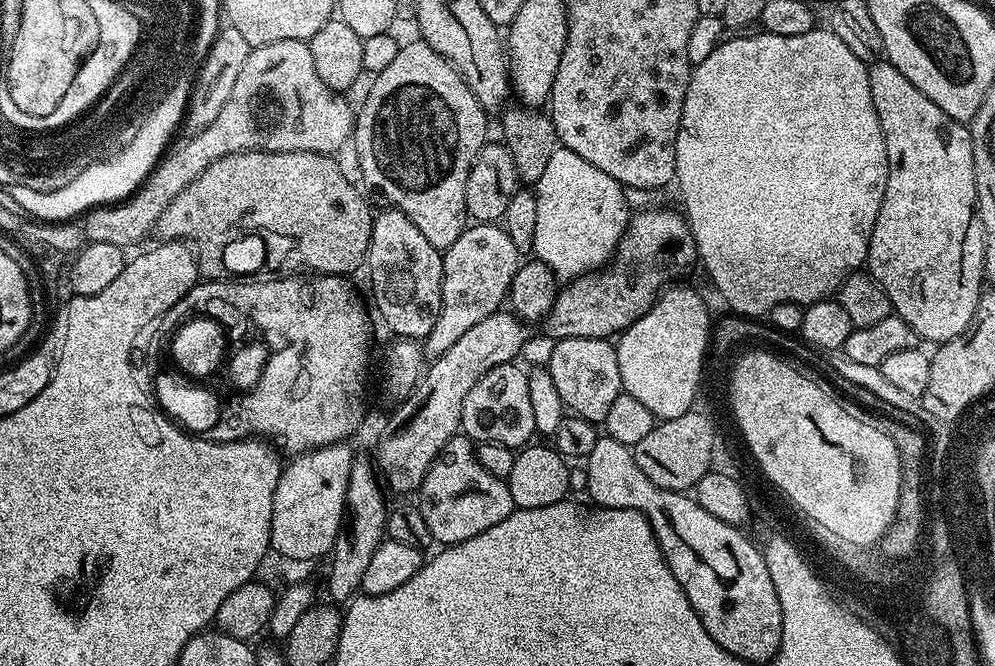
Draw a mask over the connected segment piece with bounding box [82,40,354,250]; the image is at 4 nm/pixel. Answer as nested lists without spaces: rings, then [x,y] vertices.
[[[302,40],[270,42],[268,45],[253,47],[246,58],[246,66],[238,73],[238,82],[234,82],[234,91],[226,106],[222,106],[218,118],[202,130],[202,134],[185,139],[185,144],[169,147],[160,156],[156,167],[152,169],[143,184],[132,195],[121,203],[110,203],[99,206],[83,217],[82,236],[88,242],[110,242],[114,246],[128,250],[131,244],[140,244],[148,235],[153,235],[158,218],[218,158],[226,158],[239,152],[323,152],[339,153],[344,143],[349,143],[354,132],[354,108],[344,101],[341,93],[334,92],[318,78],[318,70],[314,70],[314,58],[310,54],[307,43]]]

